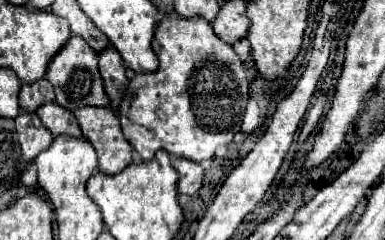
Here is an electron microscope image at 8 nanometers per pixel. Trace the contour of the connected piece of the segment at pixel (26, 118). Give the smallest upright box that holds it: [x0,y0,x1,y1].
[16,110,52,162]

